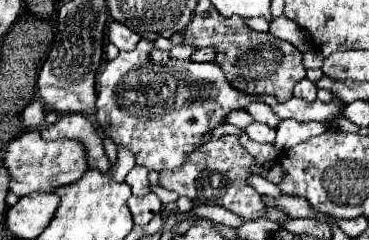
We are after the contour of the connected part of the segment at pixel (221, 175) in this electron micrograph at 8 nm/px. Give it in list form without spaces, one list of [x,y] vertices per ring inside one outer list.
[[[221,136],[219,140],[209,140],[203,148],[193,152],[183,166],[175,170],[163,170],[159,174],[159,186],[173,190],[179,196],[189,196],[195,204],[223,206],[243,220],[257,220],[265,218],[265,204],[261,194],[245,182],[247,176],[251,176],[249,168],[253,164],[257,164],[255,158],[239,144],[235,136]]]

